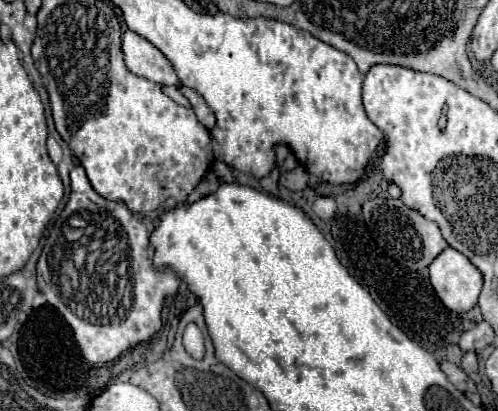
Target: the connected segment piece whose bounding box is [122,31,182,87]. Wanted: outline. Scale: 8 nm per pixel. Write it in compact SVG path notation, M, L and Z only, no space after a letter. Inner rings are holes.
M124 31L122 35L122 51L126 67L140 77L162 85L182 87L180 79L176 77L170 61L144 37L136 35L134 31Z

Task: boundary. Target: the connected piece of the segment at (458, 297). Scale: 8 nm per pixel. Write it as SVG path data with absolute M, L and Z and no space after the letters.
M444 249L428 267L430 283L448 311L468 313L482 289L480 271L460 251Z

